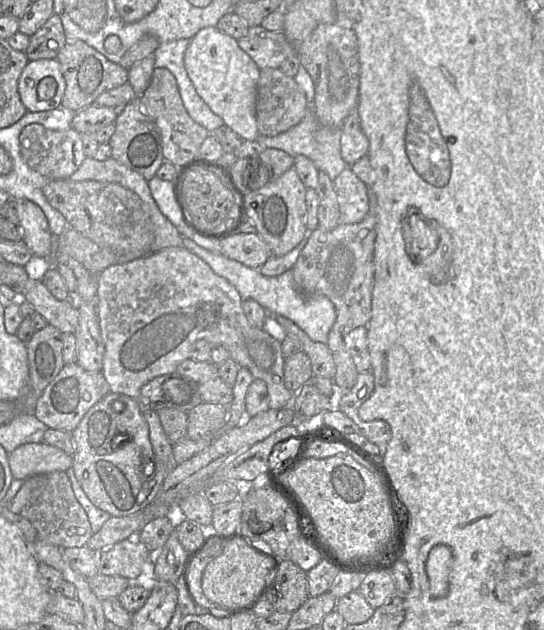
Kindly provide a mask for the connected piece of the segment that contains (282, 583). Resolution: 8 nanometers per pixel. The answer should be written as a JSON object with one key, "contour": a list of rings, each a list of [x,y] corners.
{"contour":[[[288,557],[283,558],[264,599],[267,599],[277,612],[293,613],[309,597],[307,572]]]}

